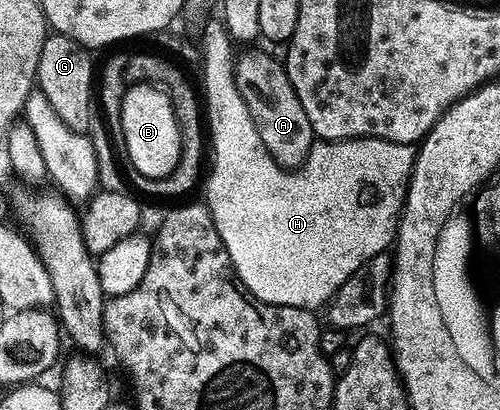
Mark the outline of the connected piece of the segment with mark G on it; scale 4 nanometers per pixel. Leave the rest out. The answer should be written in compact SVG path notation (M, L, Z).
M52 34L45 39L36 71L39 91L44 92L46 98L50 98L50 106L54 106L56 116L77 130L89 127L88 119L94 110L92 56L93 53L83 44L79 44L74 37Z

